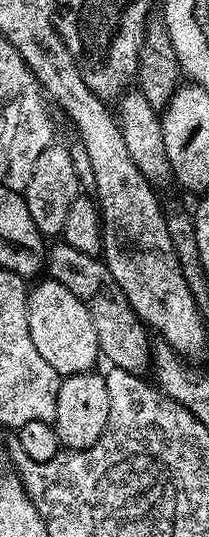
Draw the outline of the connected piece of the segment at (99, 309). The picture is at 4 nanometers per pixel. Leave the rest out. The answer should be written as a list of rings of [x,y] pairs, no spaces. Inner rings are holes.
[[[58,242],[47,253],[46,270],[49,277],[58,280],[60,284],[66,284],[66,288],[86,304],[98,335],[101,357],[117,370],[139,375],[145,373],[151,365],[152,343],[148,340],[149,331],[130,308],[129,298],[119,288],[103,259]]]

